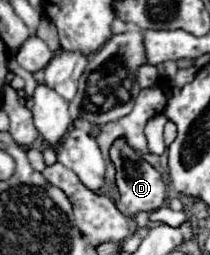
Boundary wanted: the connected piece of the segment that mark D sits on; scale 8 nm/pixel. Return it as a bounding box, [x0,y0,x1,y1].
[110,141,166,217]

